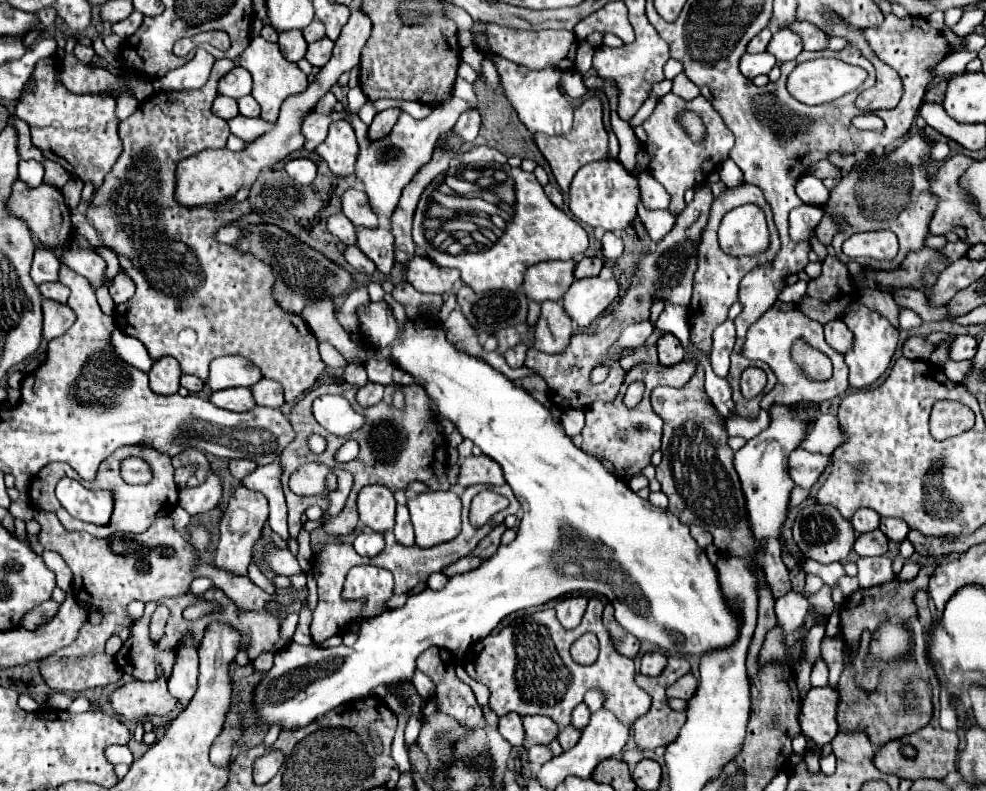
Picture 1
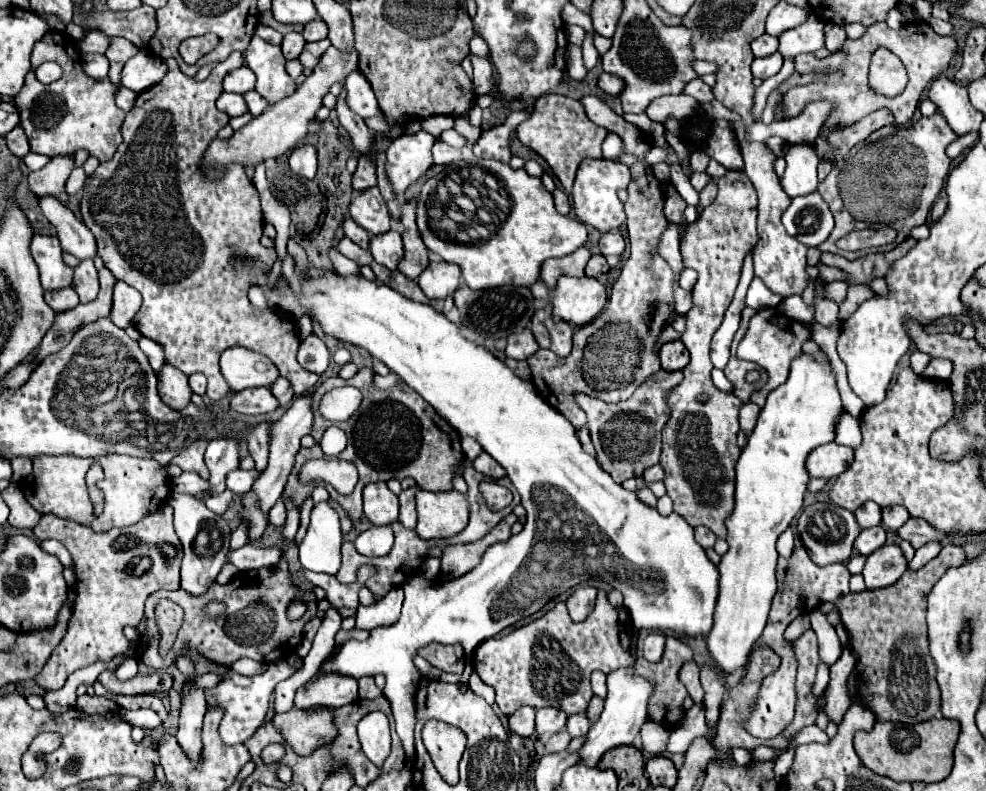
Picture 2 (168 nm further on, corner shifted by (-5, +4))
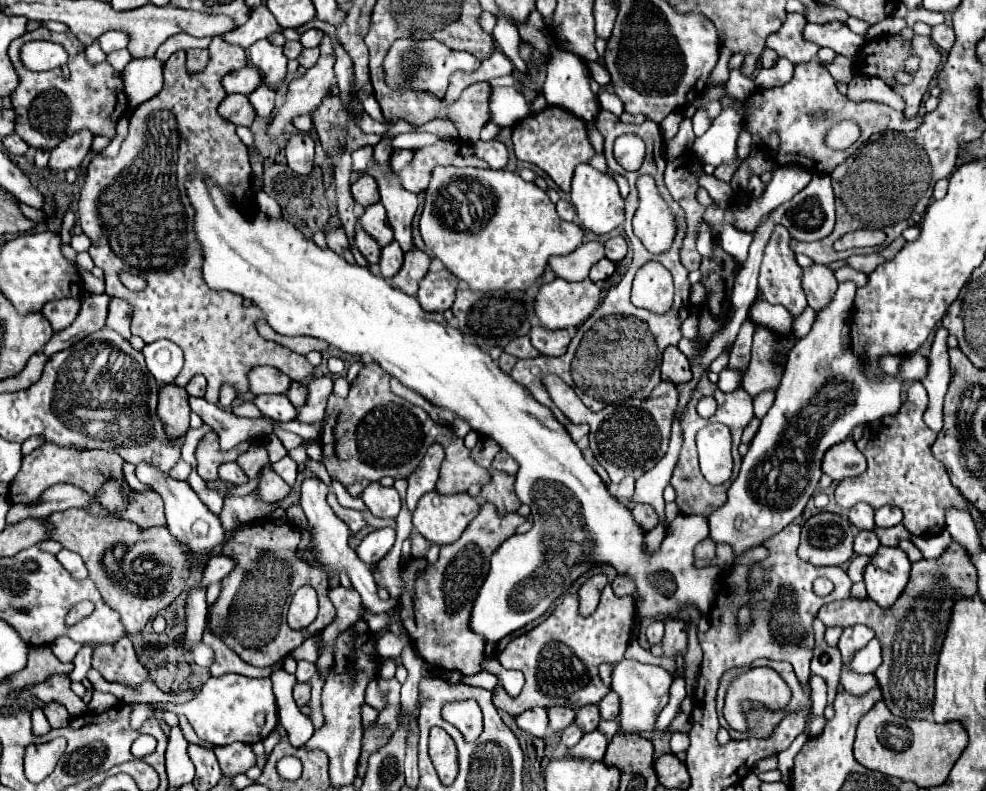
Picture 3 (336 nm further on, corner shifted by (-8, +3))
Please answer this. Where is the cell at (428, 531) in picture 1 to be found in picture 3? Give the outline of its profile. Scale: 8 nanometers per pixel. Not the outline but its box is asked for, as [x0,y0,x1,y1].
[413,491,479,545]

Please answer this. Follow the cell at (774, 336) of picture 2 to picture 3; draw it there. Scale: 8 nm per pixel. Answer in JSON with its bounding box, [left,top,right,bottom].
[741,327,783,395]

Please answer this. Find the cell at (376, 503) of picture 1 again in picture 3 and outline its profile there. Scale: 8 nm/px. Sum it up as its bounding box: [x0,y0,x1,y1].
[361,483,401,517]

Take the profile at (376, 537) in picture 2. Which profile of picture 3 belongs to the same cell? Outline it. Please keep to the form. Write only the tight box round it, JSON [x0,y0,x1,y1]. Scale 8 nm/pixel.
[357,527,395,565]

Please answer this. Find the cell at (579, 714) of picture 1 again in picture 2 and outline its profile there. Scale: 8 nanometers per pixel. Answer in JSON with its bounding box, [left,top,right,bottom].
[586,696,604,724]

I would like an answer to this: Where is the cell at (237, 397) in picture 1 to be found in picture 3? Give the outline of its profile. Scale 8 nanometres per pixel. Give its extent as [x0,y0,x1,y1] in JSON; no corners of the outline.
[253,395,297,421]

